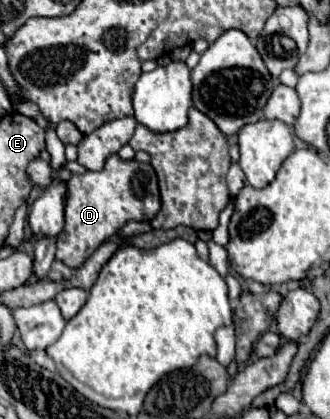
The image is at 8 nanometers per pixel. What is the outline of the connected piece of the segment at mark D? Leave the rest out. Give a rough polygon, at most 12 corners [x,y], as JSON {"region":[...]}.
{"region":[[111,154],[67,180],[57,254],[69,268],[161,208],[151,164]]}

